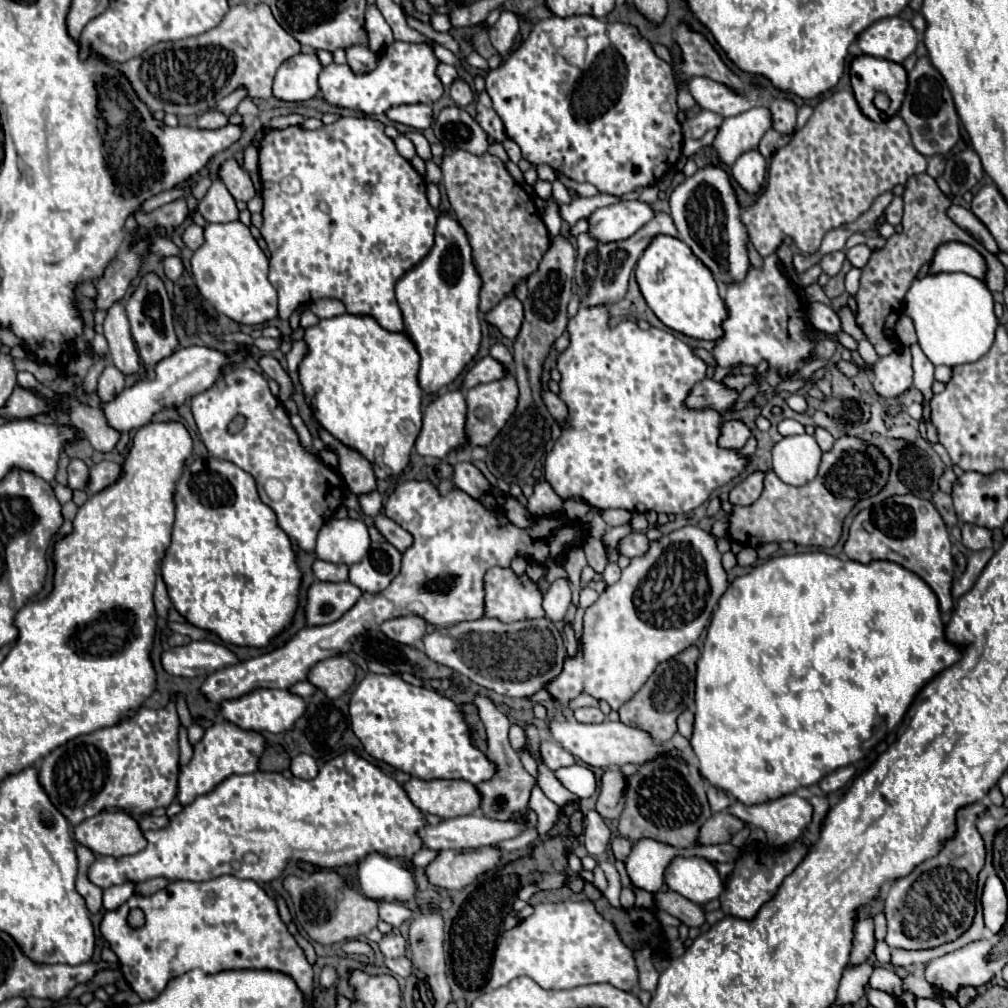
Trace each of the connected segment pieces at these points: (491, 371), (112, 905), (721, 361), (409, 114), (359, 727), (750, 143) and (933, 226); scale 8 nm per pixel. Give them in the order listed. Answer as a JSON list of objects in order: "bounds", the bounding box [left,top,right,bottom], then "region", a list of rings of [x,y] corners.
[{"bounds":[462,356,504,388],"region":[[[486,356],[482,360],[478,360],[464,376],[462,380],[462,388],[474,388],[482,382],[492,382],[504,376],[504,364],[500,364],[498,360],[494,360],[492,356]]]},{"bounds":[103,881,136,911],"region":[[[127,881],[122,885],[114,885],[103,890],[103,908],[106,911],[115,910],[128,900],[135,892],[136,884]]]},{"bounds":[710,254,814,376],"region":[[[776,254],[764,258],[762,270],[752,268],[744,282],[728,286],[724,304],[728,310],[728,316],[722,322],[724,334],[710,350],[716,366],[730,368],[730,364],[736,362],[758,366],[758,362],[766,360],[772,368],[778,368],[782,376],[790,376],[808,362],[814,342],[806,338],[806,328],[810,328],[806,298],[802,288],[794,286],[782,274]]]},{"bounds":[386,104,432,130],"region":[[[406,104],[406,106],[394,106],[386,112],[386,116],[394,122],[424,130],[432,124],[432,106],[428,104]]]},{"bounds":[350,672,496,784],"region":[[[370,672],[350,698],[350,718],[354,734],[372,758],[416,778],[464,778],[480,784],[496,772],[496,766],[470,744],[460,708],[440,692],[406,684],[400,676]]]},{"bounds":[714,106,770,166],"region":[[[754,106],[748,112],[726,118],[714,140],[720,162],[732,166],[742,152],[758,148],[760,138],[770,128],[770,110],[766,106]]]},{"bounds":[856,174,1006,356],"region":[[[918,174],[912,176],[906,182],[906,190],[904,190],[904,216],[902,216],[902,226],[904,230],[900,234],[894,234],[892,238],[886,240],[886,246],[880,250],[874,250],[868,264],[862,268],[862,278],[860,278],[860,288],[856,292],[856,304],[858,304],[858,312],[856,312],[856,324],[864,330],[866,340],[874,346],[878,356],[888,356],[896,350],[900,350],[900,342],[898,336],[894,332],[896,320],[898,320],[898,312],[902,308],[906,290],[910,288],[910,284],[914,282],[918,270],[928,264],[936,252],[936,248],[942,242],[950,242],[950,240],[958,240],[964,244],[974,246],[976,250],[980,250],[980,254],[986,258],[988,262],[988,288],[992,292],[1002,292],[1004,288],[1004,280],[1006,280],[1006,268],[1004,264],[998,260],[996,254],[990,254],[978,240],[974,240],[966,230],[962,230],[960,226],[956,226],[948,216],[946,210],[950,206],[950,200],[946,198],[946,194],[938,188],[936,180],[930,178],[928,174]]]}]

